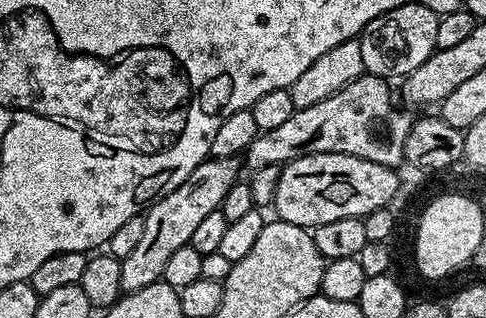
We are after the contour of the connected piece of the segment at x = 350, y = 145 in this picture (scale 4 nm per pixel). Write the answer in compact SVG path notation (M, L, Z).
M362 75L320 103L294 109L291 119L285 120L279 127L258 132L257 138L243 154L244 164L256 171L268 165L283 166L303 155L346 153L388 169L397 169L405 161L407 135L415 117L414 114L404 113L393 102L389 85L384 77Z

